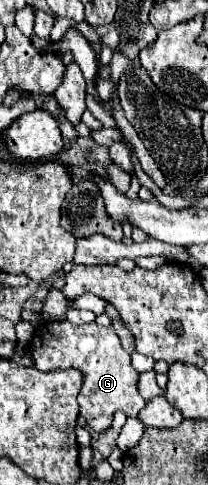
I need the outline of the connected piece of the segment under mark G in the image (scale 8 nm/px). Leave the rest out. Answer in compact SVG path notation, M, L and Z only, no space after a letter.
M43 322L37 328L29 350L35 360L35 368L41 372L75 368L83 374L79 414L95 432L105 432L111 426L117 410L125 412L129 418L135 418L145 408L145 400L137 390L139 372L131 366L131 356L123 350L113 326L103 328L95 322L81 326L73 326L71 322Z

